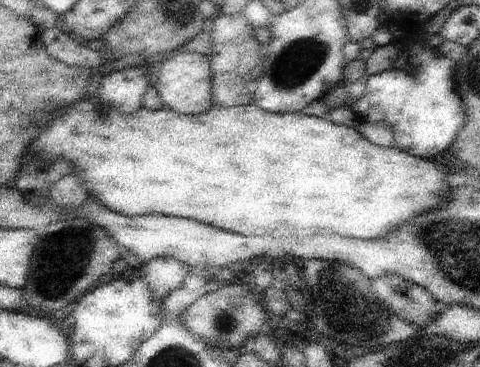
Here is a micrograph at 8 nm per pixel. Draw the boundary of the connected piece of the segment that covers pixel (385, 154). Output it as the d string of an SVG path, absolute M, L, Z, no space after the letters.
M85 95L80 102L74 102L72 106L62 106L62 108L56 108L56 112L54 114L50 114L50 118L46 120L42 124L42 130L38 130L40 134L32 140L34 142L34 152L38 154L50 154L50 160L63 159L65 161L71 162L77 171L76 173L72 173L72 176L76 176L80 182L82 182L82 186L86 188L92 198L96 198L100 204L103 204L108 208L108 210L113 210L114 212L119 212L120 214L125 214L126 216L144 216L145 214L162 214L162 216L171 216L171 217L184 217L190 220L200 221L216 228L220 228L222 230L228 230L230 232L235 232L236 234L244 234L244 236L254 236L254 237L276 237L278 238L278 242L286 242L286 246L294 246L294 242L300 242L302 238L311 238L318 233L328 233L328 234L340 234L340 236L352 237L352 238L360 238L360 239L374 239L378 240L378 238L386 238L390 232L394 228L398 228L398 226L404 224L404 222L410 222L410 220L414 220L416 216L420 216L420 214L426 214L426 212L430 212L430 210L436 210L436 208L442 208L442 206L446 206L448 204L448 196L450 192L450 188L448 187L448 182L446 182L446 178L448 178L449 173L446 171L446 168L442 168L442 166L436 165L436 162L430 162L430 160L418 158L417 156L408 154L405 150L402 150L398 145L390 147L383 147L370 142L367 138L364 138L362 134L360 134L355 127L348 127L347 125L339 125L334 122L328 121L324 117L320 116L308 116L302 111L298 111L295 113L274 113L270 111L262 110L256 103L250 103L247 105L234 105L231 107L224 106L216 106L213 104L206 112L202 114L182 114L176 112L176 110L172 110L170 108L160 108L160 110L148 110L144 104L140 106L140 110L136 110L134 114L122 114L122 112L118 112L118 110L114 108L110 108L106 114L104 114L104 108L102 108L102 104L98 102L97 96L89 96Z

